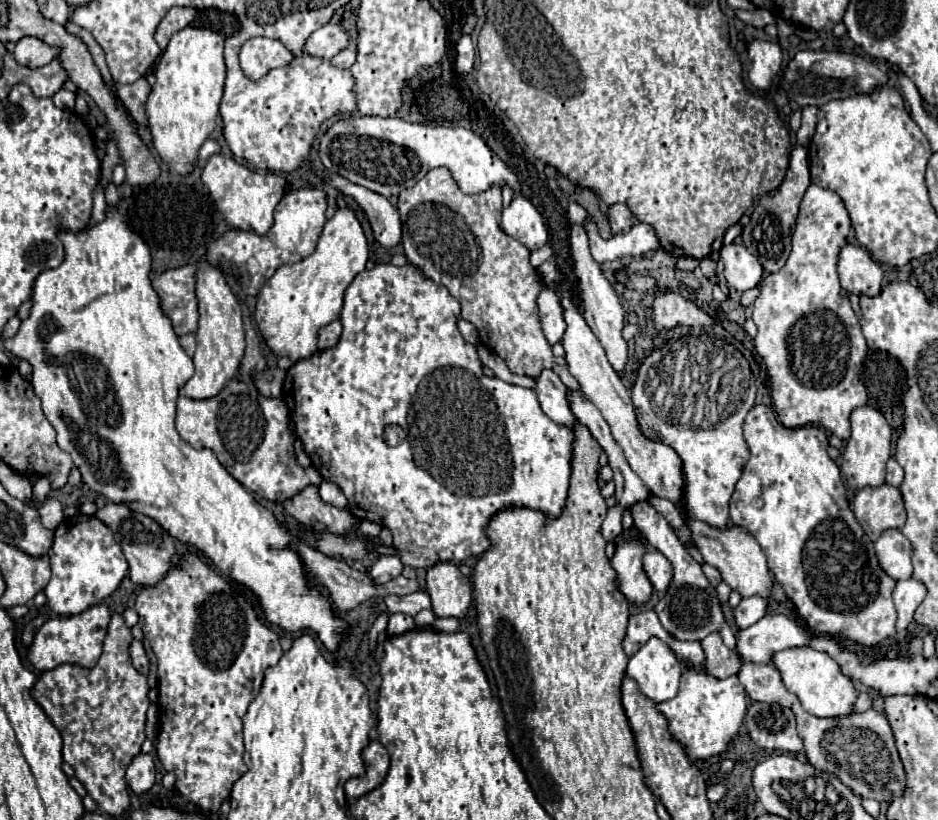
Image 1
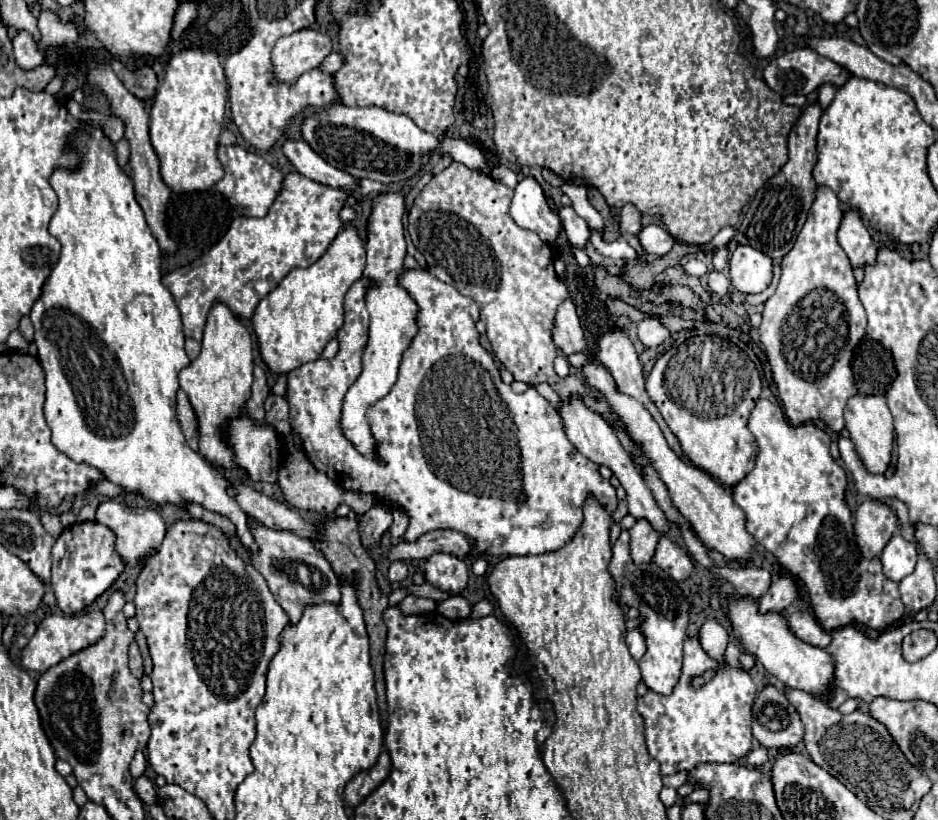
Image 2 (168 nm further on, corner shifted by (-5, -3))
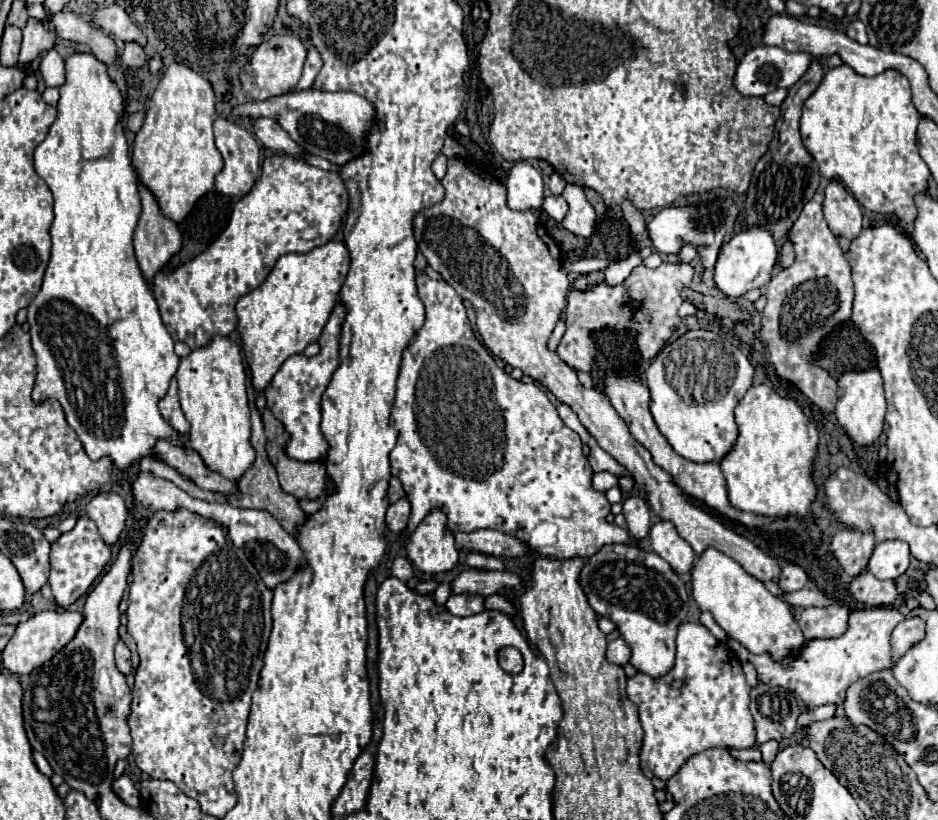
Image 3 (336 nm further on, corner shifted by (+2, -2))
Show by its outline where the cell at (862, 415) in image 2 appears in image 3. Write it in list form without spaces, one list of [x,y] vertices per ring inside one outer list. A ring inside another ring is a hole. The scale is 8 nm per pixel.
[[[878,369],[870,371],[848,371],[838,381],[838,403],[836,403],[836,419],[850,437],[862,449],[874,445],[884,429],[884,415],[886,415],[886,399],[882,389],[882,377]]]

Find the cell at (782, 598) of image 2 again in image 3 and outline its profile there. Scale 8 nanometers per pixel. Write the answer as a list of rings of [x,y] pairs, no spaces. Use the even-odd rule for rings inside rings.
[[[786,565],[782,569],[782,575],[778,579],[778,587],[782,593],[792,593],[792,591],[800,591],[808,585],[808,575],[798,567],[798,565]]]

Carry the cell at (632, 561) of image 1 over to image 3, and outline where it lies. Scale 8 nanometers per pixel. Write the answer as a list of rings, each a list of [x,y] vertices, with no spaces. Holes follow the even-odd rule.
[[[630,495],[624,499],[624,517],[626,517],[626,529],[636,541],[644,541],[650,531],[650,509],[646,501],[640,495]]]

